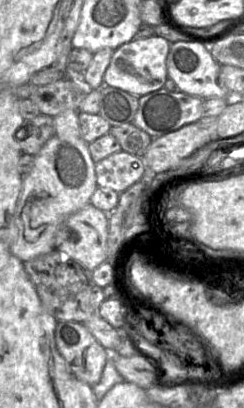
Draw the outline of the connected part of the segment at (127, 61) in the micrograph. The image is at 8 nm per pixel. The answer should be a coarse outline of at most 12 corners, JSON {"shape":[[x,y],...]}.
{"shape":[[153,35],[114,50],[103,84],[138,97],[164,88],[170,44]]}

